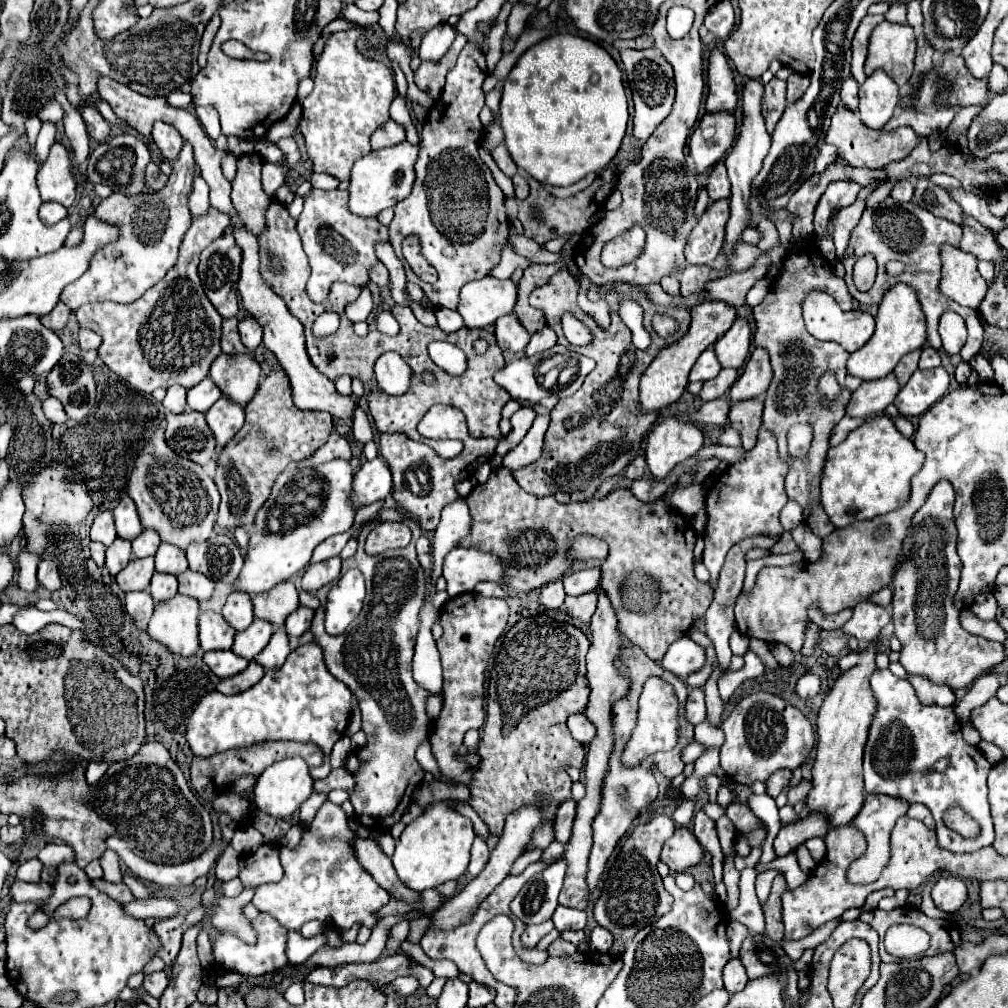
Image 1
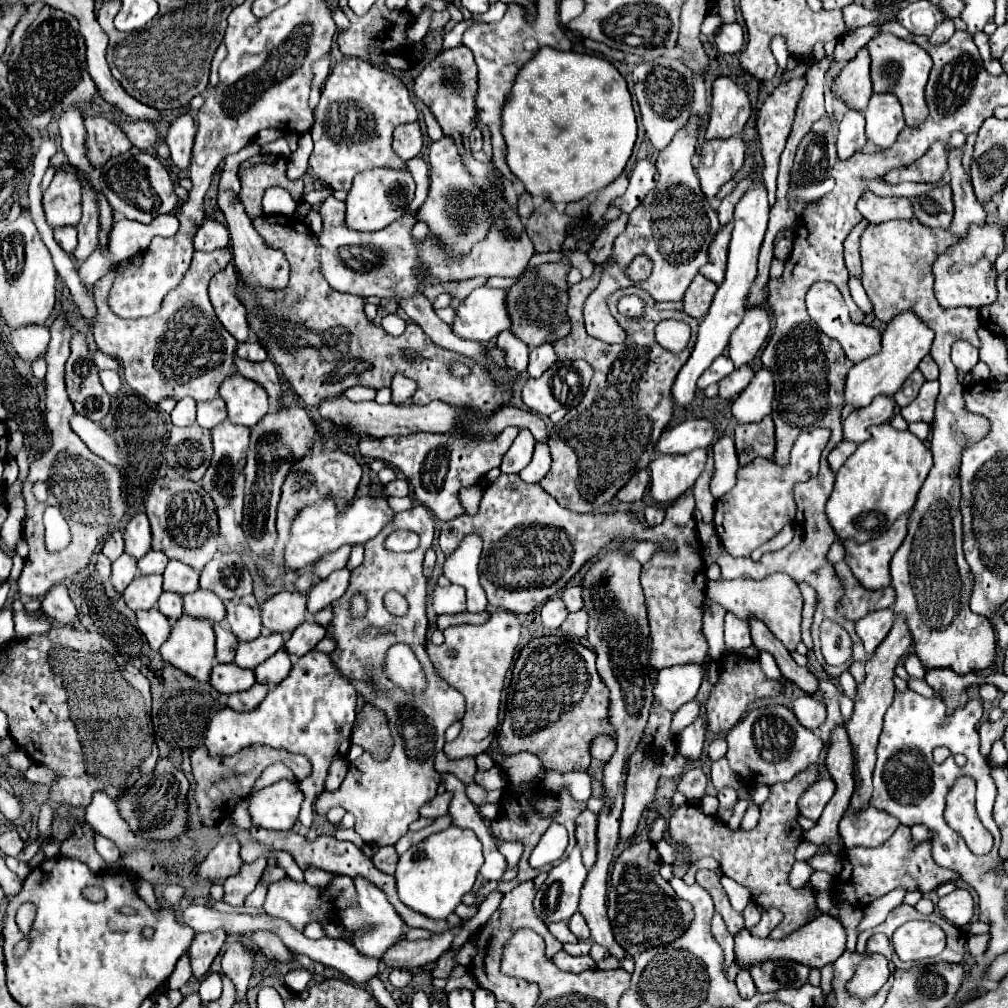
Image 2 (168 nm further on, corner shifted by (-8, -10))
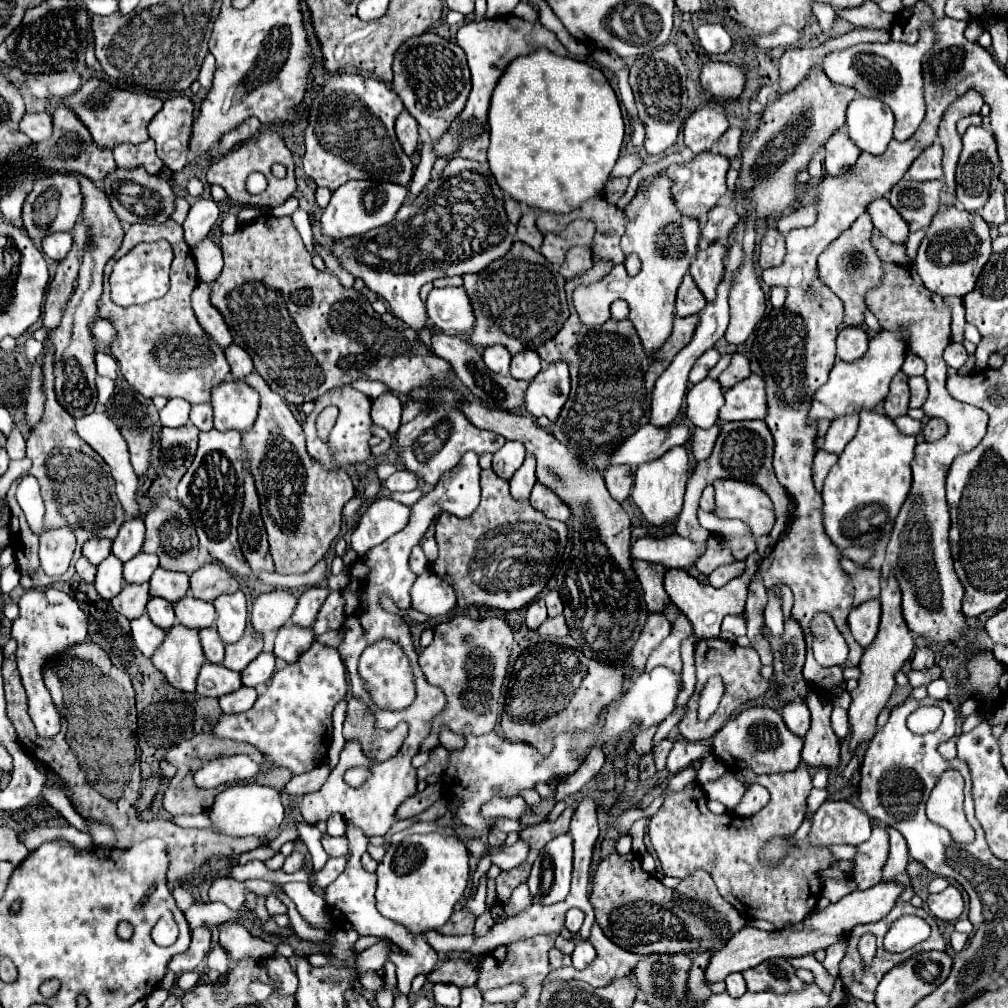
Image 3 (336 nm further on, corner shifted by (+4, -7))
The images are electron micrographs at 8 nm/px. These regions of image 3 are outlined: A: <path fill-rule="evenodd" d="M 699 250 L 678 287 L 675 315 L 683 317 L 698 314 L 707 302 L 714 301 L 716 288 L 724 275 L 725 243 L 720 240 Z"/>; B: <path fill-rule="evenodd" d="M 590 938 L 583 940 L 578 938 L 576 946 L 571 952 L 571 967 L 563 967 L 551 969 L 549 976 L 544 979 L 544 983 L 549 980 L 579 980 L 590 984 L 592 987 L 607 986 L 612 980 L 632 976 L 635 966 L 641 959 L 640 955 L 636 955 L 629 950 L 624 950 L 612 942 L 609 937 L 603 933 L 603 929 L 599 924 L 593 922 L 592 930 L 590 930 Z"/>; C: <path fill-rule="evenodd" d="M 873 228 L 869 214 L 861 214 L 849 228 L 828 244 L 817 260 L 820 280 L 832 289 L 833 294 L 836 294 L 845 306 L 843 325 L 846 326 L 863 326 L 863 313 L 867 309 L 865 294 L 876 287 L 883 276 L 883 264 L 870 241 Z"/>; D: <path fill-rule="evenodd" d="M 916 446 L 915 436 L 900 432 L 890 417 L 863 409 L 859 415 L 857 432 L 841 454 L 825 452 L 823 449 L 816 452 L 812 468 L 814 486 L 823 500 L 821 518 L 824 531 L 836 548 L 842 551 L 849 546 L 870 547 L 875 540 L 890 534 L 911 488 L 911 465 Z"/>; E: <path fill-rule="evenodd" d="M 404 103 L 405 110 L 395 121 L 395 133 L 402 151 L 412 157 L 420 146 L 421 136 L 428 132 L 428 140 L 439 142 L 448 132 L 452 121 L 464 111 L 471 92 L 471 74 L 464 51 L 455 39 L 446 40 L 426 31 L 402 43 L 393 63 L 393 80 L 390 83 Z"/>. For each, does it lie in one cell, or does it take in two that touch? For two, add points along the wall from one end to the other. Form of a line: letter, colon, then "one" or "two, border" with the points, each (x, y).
A: two, border (688, 273), (697, 287), (707, 301)
B: two, border (588, 939), (595, 949), (595, 957), (581, 969), (571, 967)
C: one
D: two, border (838, 455), (823, 479), (821, 492)
E: two, border (405, 108), (418, 124), (420, 132)

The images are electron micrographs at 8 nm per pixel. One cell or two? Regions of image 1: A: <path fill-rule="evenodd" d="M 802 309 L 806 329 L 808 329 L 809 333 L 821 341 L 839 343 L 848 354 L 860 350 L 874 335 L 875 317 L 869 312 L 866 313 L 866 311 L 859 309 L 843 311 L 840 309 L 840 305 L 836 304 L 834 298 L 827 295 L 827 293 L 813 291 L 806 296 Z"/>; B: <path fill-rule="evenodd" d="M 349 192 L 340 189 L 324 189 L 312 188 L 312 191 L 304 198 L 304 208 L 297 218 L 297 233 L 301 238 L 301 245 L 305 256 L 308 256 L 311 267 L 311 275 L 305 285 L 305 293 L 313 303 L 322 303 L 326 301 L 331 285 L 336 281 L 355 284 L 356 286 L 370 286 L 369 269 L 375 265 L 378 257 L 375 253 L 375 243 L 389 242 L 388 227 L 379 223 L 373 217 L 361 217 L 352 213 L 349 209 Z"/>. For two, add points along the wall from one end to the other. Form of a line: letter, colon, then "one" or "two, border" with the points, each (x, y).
A: one
B: one

